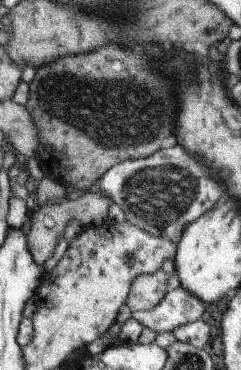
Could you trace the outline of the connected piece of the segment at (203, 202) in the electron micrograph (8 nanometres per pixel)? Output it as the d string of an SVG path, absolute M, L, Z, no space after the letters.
M174 145L144 159L118 162L102 175L97 189L124 211L126 221L141 231L177 244L185 227L216 205L224 187L216 179L208 177L206 167L198 163L198 159L190 157L180 145Z

